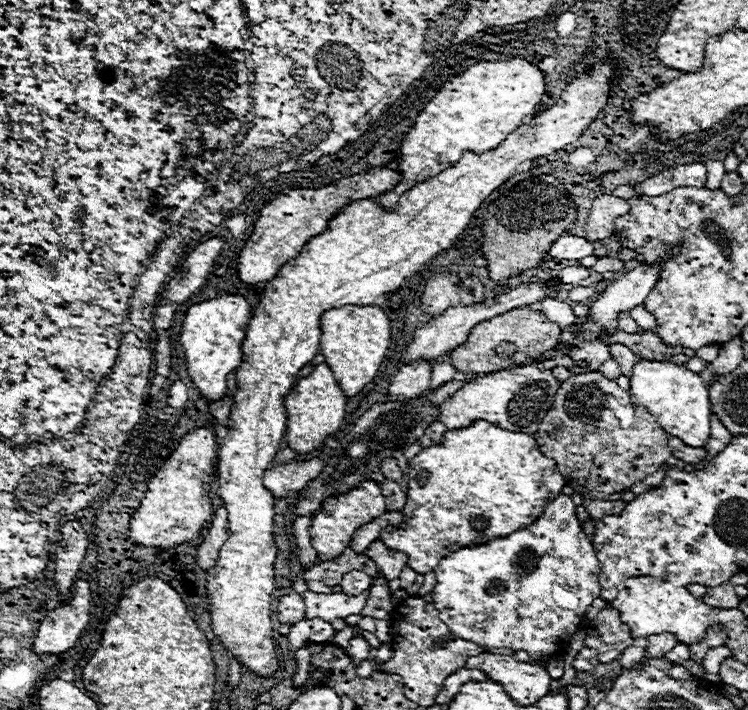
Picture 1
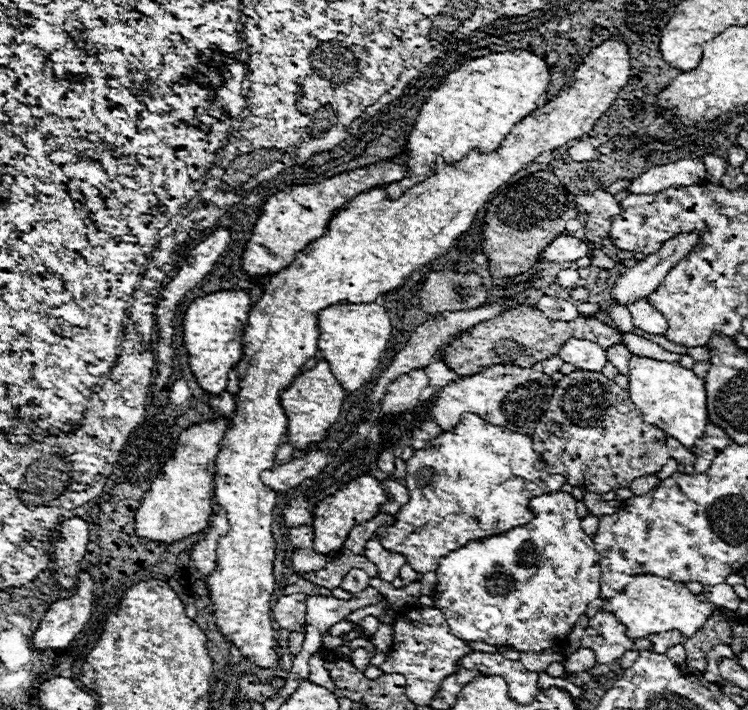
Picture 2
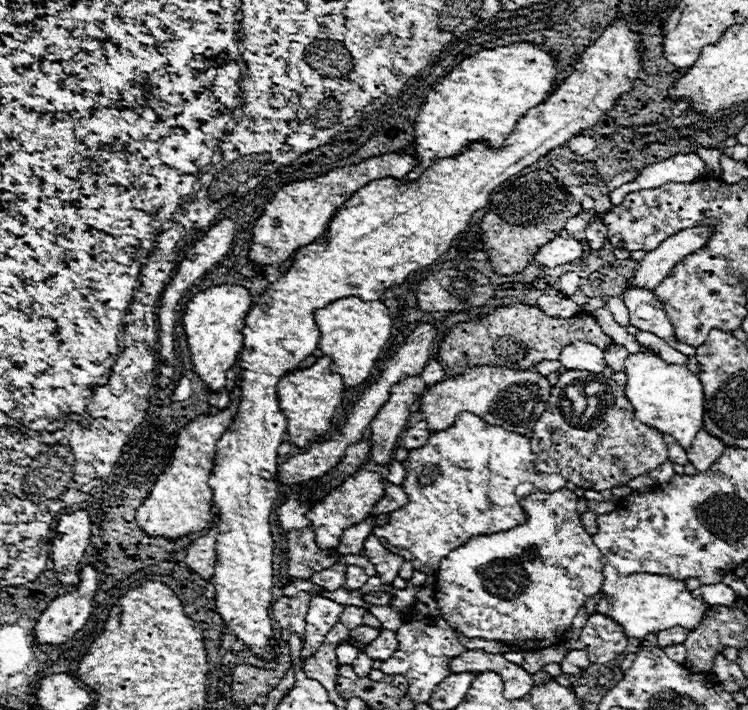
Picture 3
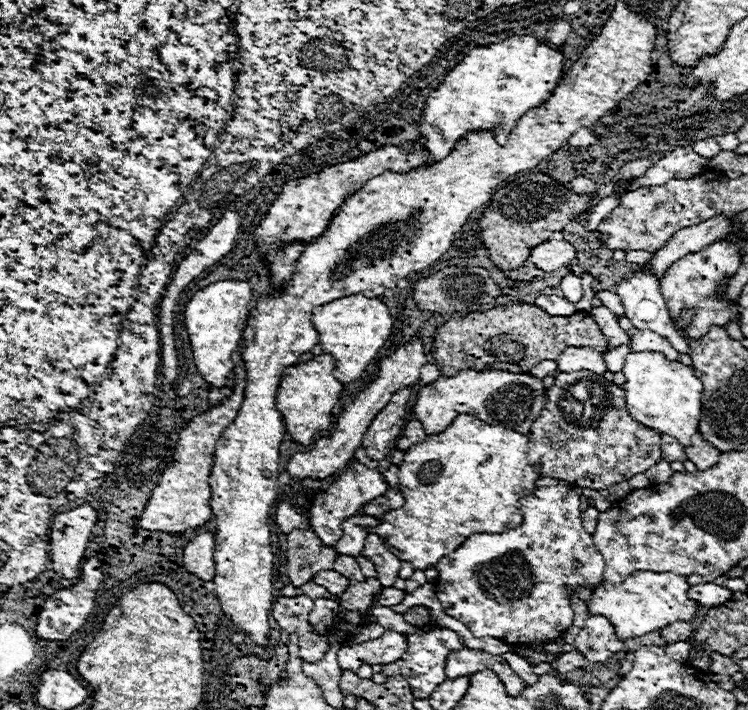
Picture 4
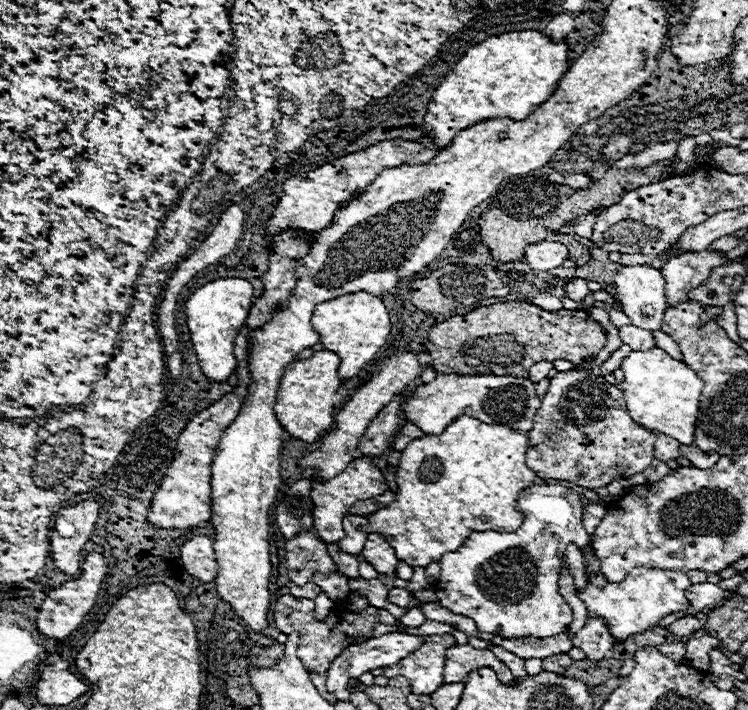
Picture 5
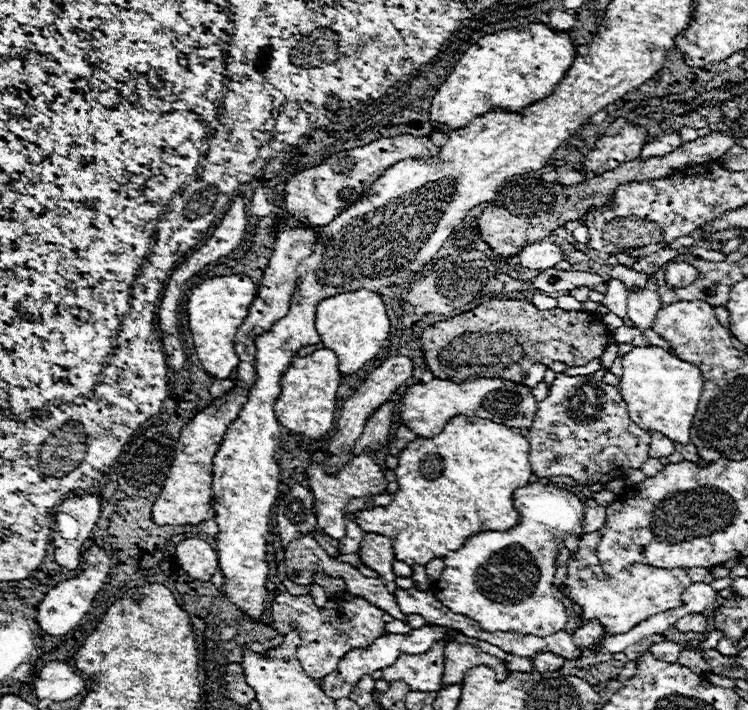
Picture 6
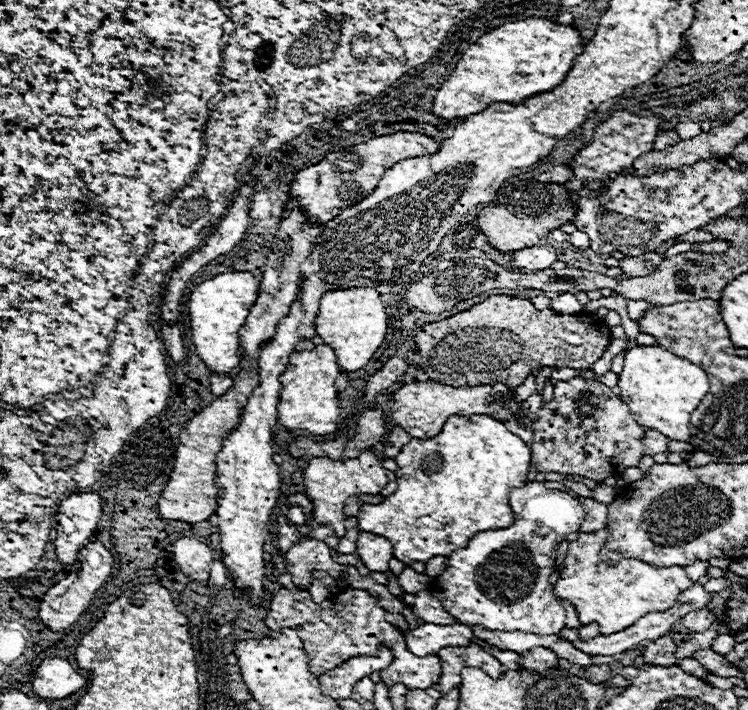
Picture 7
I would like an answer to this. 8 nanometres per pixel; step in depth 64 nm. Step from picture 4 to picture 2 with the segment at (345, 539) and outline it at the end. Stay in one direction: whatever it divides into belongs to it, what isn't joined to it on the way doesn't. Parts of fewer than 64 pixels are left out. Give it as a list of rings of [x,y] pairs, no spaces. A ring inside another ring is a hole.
[[[382,512],[382,514],[374,516],[372,520],[354,526],[354,528],[350,530],[350,536],[348,536],[344,548],[348,548],[348,550],[354,552],[354,554],[362,554],[366,542],[368,542],[372,536],[376,536],[376,530],[378,530],[380,526],[390,526],[390,524],[394,524],[394,520],[396,520],[396,518],[394,518],[392,514],[384,514],[384,512]]]

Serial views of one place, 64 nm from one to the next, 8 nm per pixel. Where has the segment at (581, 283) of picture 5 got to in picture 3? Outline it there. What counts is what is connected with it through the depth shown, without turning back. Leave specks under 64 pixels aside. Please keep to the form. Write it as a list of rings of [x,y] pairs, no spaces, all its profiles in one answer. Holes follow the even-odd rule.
[[[566,272],[566,274],[560,276],[560,288],[562,288],[562,292],[568,294],[568,296],[572,296],[572,294],[578,290],[578,288],[576,288],[578,282],[580,282],[580,278],[578,278],[576,272]]]

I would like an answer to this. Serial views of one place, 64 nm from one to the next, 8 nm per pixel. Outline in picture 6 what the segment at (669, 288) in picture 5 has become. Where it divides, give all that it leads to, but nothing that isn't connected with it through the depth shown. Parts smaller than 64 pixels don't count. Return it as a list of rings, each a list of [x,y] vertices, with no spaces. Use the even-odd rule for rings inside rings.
[[[674,262],[674,264],[668,264],[668,268],[666,268],[666,284],[672,288],[688,286],[696,278],[698,278],[698,270],[688,262],[684,262],[684,264]]]

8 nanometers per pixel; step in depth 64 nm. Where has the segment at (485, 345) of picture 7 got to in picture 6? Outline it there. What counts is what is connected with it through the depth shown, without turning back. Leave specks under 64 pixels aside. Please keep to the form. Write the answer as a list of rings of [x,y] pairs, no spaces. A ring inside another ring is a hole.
[[[494,298],[476,306],[470,312],[458,314],[454,318],[424,328],[420,340],[422,352],[426,356],[426,366],[436,378],[452,378],[458,382],[470,378],[508,378],[514,382],[522,382],[528,374],[528,368],[536,362],[564,362],[566,366],[584,366],[590,360],[600,358],[608,344],[608,328],[588,312],[564,312],[560,308],[538,310],[534,304],[524,300]]]

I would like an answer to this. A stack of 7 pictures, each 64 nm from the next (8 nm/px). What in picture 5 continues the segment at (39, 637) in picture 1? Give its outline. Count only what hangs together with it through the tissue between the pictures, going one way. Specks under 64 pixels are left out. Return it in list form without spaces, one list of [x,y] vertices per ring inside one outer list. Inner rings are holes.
[[[98,552],[88,554],[84,558],[84,562],[82,562],[82,572],[80,572],[80,576],[76,580],[70,580],[66,584],[62,584],[60,588],[50,590],[46,594],[46,600],[42,602],[42,608],[38,612],[38,630],[44,636],[56,638],[56,640],[62,640],[62,638],[70,636],[82,624],[84,616],[92,610],[96,594],[100,590],[100,584],[102,584],[102,578],[106,576],[106,572],[108,572],[108,562],[104,560],[104,556],[98,554]]]

